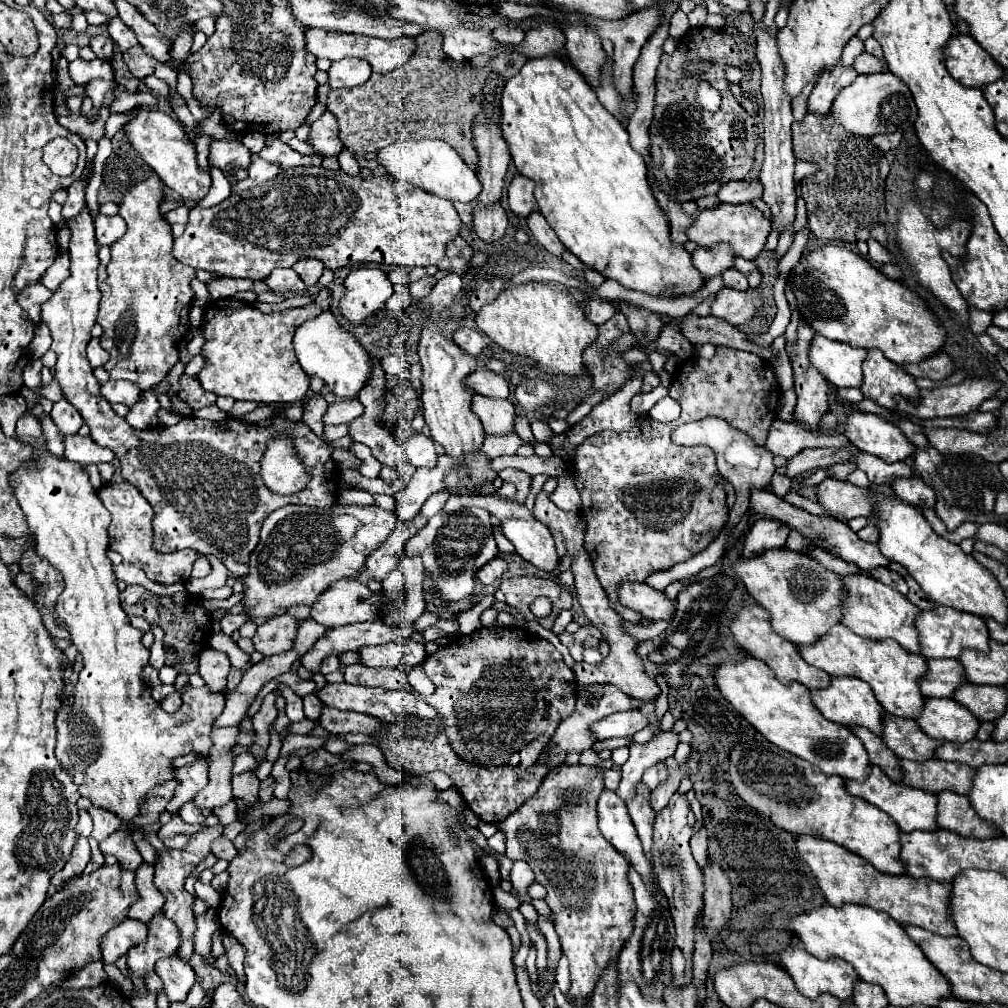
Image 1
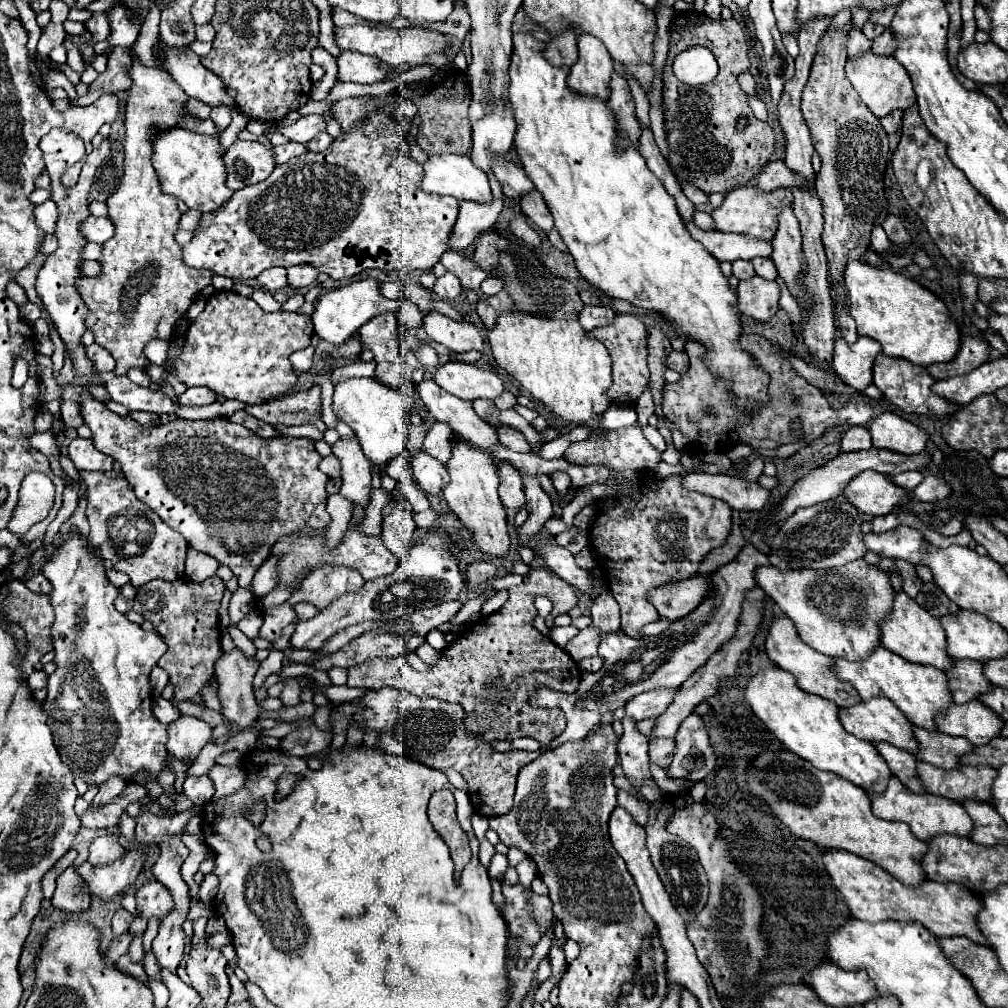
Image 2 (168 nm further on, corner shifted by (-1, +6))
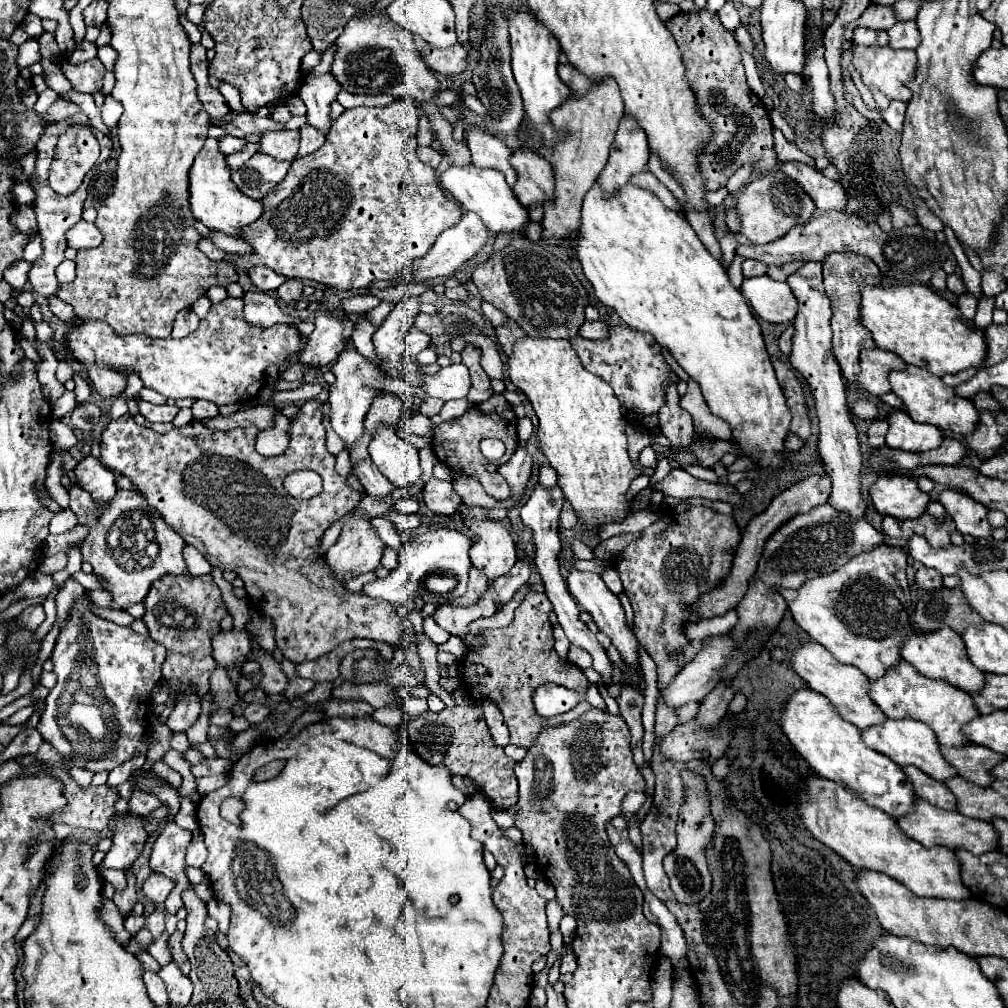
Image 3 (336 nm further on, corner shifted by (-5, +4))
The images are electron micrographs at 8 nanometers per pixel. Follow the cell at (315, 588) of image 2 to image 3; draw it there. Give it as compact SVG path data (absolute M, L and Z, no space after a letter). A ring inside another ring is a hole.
M344 515L344 527L338 541L328 549L326 561L340 581L374 571L380 565L386 543L370 527L368 515Z

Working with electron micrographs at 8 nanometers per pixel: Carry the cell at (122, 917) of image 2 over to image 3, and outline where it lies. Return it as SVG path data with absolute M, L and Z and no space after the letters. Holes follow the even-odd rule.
M126 869L126 887L122 891L116 891L114 899L112 899L124 917L128 917L132 913L132 907L136 903L136 893L138 893L136 875L132 873L132 869Z

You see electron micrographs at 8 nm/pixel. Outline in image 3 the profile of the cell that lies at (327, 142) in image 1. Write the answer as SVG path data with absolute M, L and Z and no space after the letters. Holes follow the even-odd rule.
M282 131L282 133L266 133L260 139L260 153L268 153L270 157L282 161L294 161L298 155L300 133L298 131Z

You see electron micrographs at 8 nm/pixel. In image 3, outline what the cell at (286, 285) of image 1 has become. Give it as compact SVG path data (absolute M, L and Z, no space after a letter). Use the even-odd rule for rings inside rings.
M256 265L256 267L248 269L246 273L248 273L252 285L254 285L258 291L264 291L264 293L276 291L276 289L286 281L284 275L276 275L276 271L272 271L272 269L264 267L264 265L260 265L260 267Z

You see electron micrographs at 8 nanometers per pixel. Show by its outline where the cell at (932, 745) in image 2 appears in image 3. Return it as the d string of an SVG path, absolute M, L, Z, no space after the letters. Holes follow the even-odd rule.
M966 745L966 747L958 747L958 749L948 749L948 747L940 747L942 749L942 755L946 761L950 761L950 765L956 767L956 771L984 787L984 785L992 785L994 777L992 773L988 773L988 769L992 769L992 765L996 765L996 761L1000 761L1000 755L1002 753L994 753L992 749L986 749L986 747L980 747L980 745Z

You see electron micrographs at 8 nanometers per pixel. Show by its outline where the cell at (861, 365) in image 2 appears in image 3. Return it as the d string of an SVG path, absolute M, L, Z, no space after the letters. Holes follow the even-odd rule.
M864 349L860 351L860 367L862 373L858 377L860 385L872 395L884 395L890 391L888 373L906 369L906 363L900 361L890 351L884 349Z

